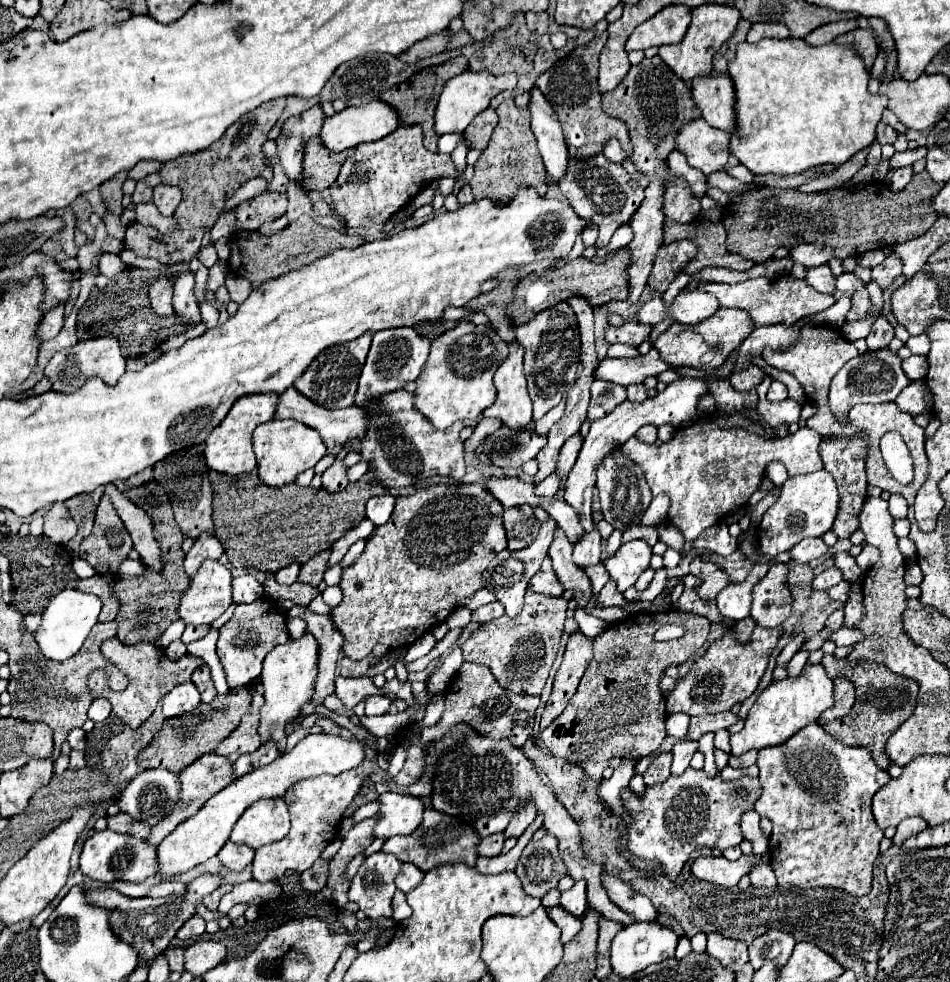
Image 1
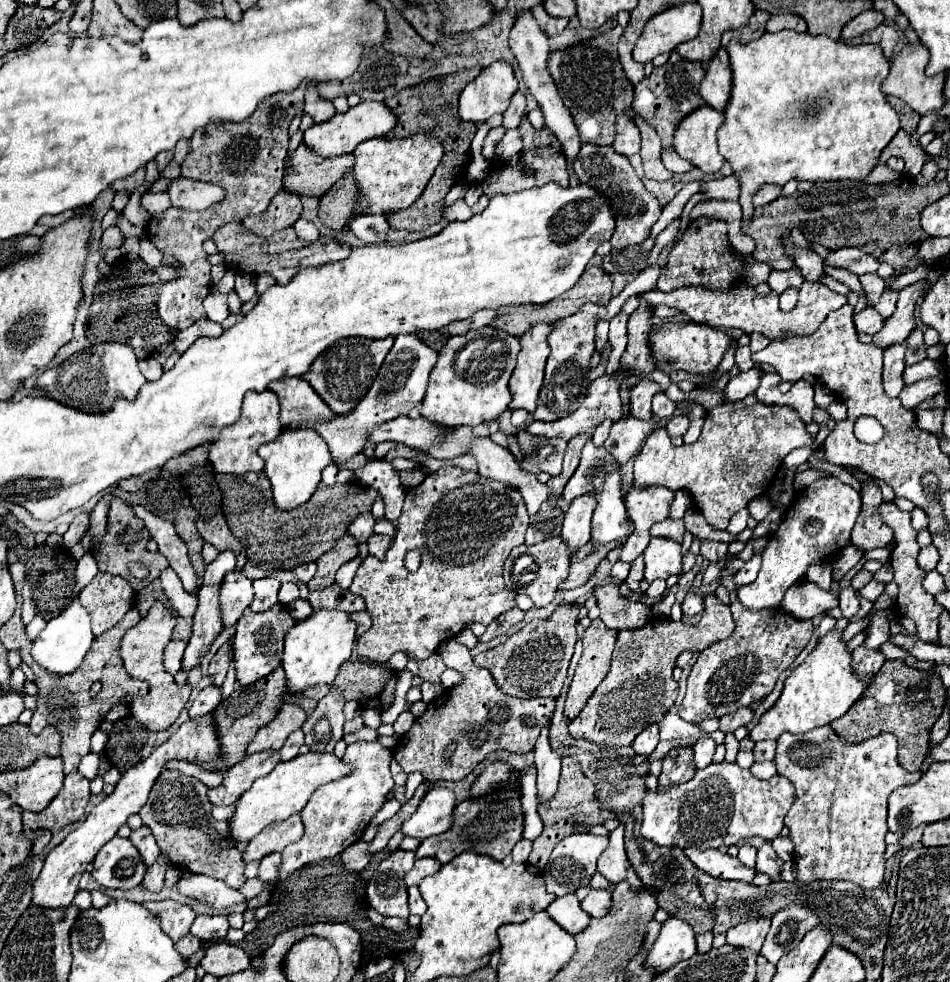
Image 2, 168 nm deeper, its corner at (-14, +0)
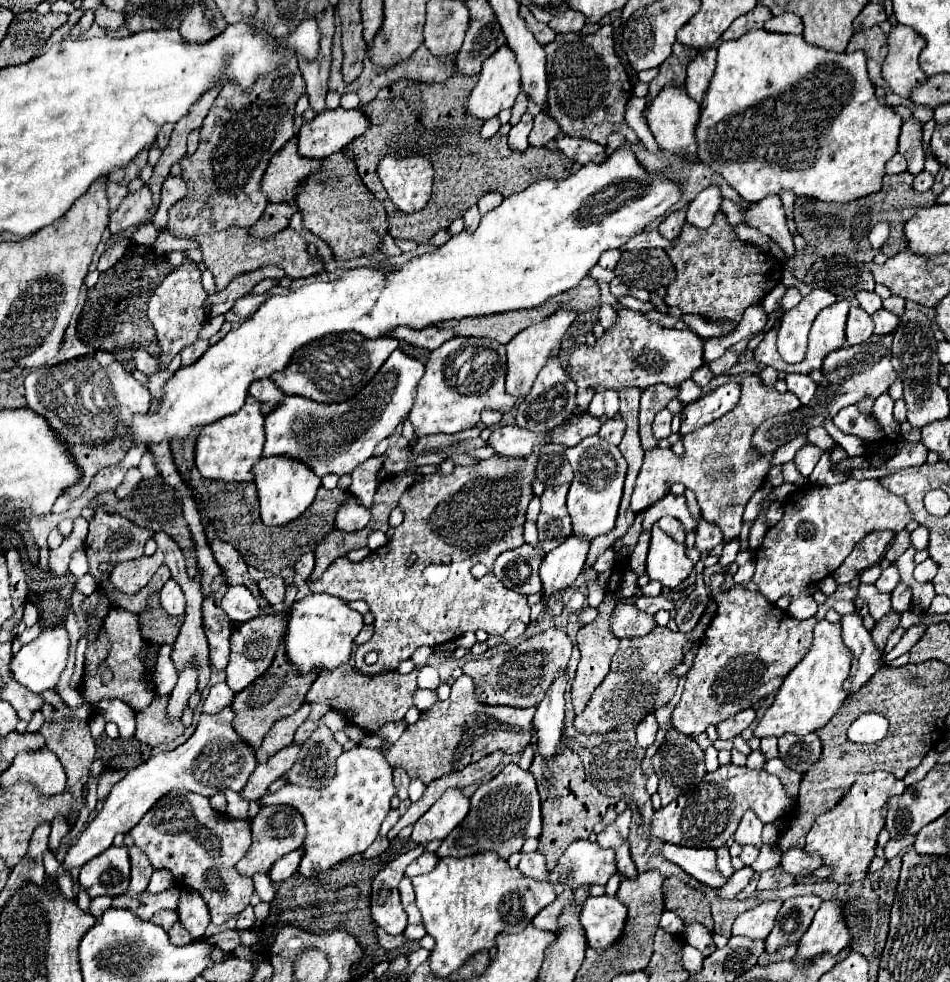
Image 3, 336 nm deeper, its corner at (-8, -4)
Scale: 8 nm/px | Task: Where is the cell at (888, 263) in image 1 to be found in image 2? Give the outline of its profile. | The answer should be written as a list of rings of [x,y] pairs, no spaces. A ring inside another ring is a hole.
[[[885,290],[883,296],[881,296],[881,300],[875,304],[875,310],[887,320],[895,312],[895,302],[897,302],[897,292]]]

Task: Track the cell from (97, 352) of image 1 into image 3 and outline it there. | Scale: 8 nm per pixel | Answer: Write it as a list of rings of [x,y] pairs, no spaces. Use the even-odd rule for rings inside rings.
[[[97,350],[91,356],[73,358],[67,362],[59,362],[49,368],[35,370],[25,376],[25,398],[27,406],[35,410],[39,416],[49,418],[49,424],[61,432],[65,442],[69,444],[69,450],[77,458],[77,464],[81,464],[85,478],[95,476],[99,470],[107,466],[115,466],[125,456],[125,424],[129,424],[133,414],[147,412],[151,406],[151,394],[145,386],[141,386],[115,358],[113,352]]]

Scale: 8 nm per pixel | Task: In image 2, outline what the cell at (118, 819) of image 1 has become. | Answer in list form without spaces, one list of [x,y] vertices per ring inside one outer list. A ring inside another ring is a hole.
[[[145,826],[133,830],[131,842],[133,842],[133,846],[139,850],[139,854],[141,854],[143,862],[145,862],[145,866],[151,868],[151,864],[153,864],[153,862],[159,858],[159,854],[161,854],[161,852],[159,852],[159,846],[155,844],[155,838],[151,836],[151,830],[145,828]]]

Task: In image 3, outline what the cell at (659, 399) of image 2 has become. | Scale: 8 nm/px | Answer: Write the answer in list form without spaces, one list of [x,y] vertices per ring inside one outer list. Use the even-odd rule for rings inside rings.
[[[667,408],[657,412],[655,422],[653,422],[653,434],[657,436],[657,440],[667,438],[671,434],[671,418],[673,418],[673,414]]]

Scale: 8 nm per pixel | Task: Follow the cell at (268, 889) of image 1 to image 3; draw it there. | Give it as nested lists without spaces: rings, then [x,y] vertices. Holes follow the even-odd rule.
[[[191,888],[181,890],[177,914],[179,914],[181,924],[189,930],[189,934],[195,940],[203,938],[203,932],[205,932],[207,924],[211,922],[211,914],[209,914],[209,908],[207,908],[203,896],[197,890],[191,890]]]

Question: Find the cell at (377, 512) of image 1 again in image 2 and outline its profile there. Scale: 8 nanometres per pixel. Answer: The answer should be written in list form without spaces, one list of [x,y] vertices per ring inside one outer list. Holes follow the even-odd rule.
[[[371,460],[367,466],[355,470],[356,479],[365,486],[371,486],[383,494],[385,518],[395,522],[401,514],[405,488],[399,480],[399,470],[387,460]]]

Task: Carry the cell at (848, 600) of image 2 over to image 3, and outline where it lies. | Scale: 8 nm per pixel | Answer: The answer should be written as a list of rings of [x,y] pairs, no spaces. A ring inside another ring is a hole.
[[[857,612],[841,616],[841,632],[843,642],[853,654],[853,668],[849,680],[845,682],[845,690],[857,692],[873,676],[873,672],[877,672],[881,652],[877,652],[871,634],[863,626],[861,616]]]

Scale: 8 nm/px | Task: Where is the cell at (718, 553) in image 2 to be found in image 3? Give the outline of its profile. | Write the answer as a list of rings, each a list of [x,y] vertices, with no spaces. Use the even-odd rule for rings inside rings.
[[[701,520],[699,530],[697,530],[697,538],[695,538],[695,548],[699,552],[711,552],[719,544],[723,544],[721,530],[719,528],[713,528],[713,524]]]

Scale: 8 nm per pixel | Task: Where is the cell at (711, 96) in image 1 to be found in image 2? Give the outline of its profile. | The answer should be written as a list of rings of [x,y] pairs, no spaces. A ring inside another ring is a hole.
[[[719,48],[717,54],[707,62],[705,78],[699,84],[699,94],[709,106],[719,112],[723,112],[723,108],[727,106],[731,94],[731,68],[725,48]]]

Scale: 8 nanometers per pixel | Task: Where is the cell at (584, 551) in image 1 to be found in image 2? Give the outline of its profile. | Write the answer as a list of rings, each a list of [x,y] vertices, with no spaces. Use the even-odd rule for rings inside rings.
[[[589,440],[583,446],[581,452],[581,464],[575,470],[575,474],[571,476],[571,480],[567,482],[565,490],[563,490],[563,498],[575,500],[577,496],[583,494],[593,494],[597,498],[597,508],[593,514],[593,542],[595,544],[609,544],[613,540],[619,538],[627,538],[627,510],[623,504],[623,492],[621,492],[621,466],[617,464],[617,460],[607,452],[605,446],[595,446],[593,440]]]

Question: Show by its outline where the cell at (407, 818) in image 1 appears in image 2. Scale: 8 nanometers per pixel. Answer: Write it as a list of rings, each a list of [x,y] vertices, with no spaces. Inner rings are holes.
[[[431,788],[417,812],[403,824],[405,836],[413,838],[429,838],[447,832],[453,826],[453,810],[455,810],[455,792],[449,788]]]

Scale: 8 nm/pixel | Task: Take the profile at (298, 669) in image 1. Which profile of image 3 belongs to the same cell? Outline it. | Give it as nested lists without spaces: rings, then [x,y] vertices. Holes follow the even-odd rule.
[[[311,594],[293,604],[289,612],[289,626],[285,632],[285,652],[299,674],[333,670],[345,664],[351,656],[353,638],[363,628],[363,616],[351,610],[345,600],[329,594]]]

